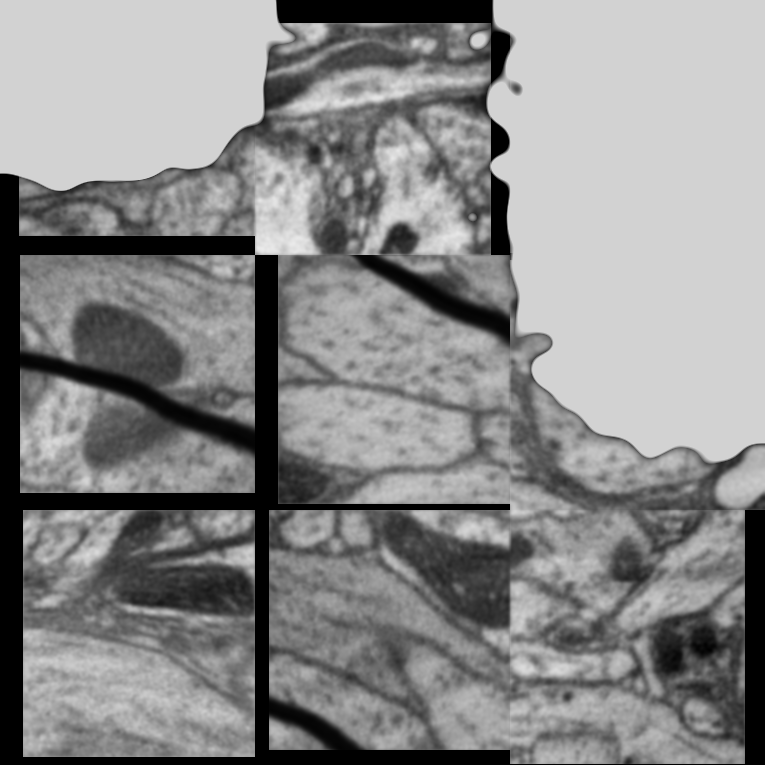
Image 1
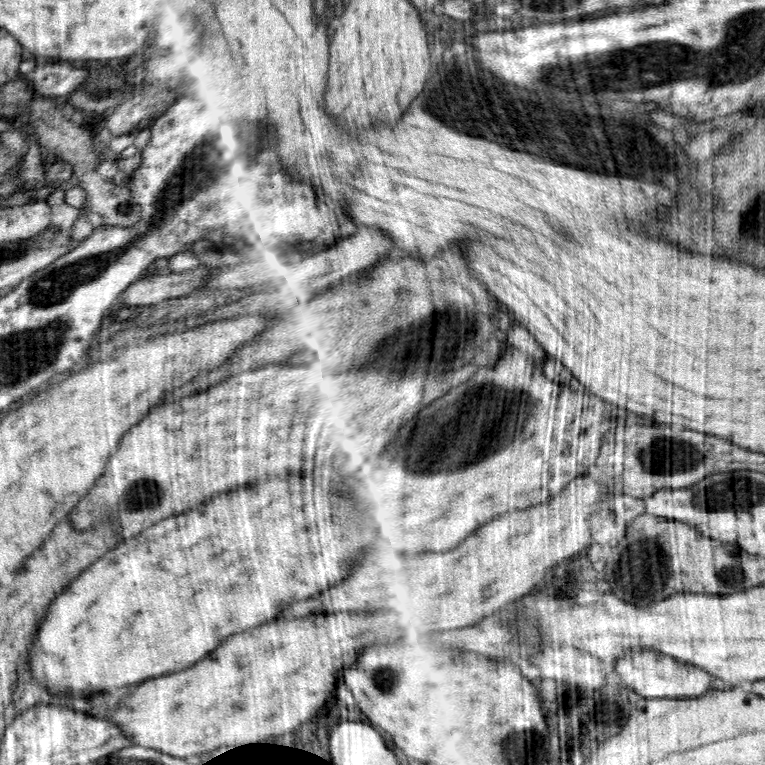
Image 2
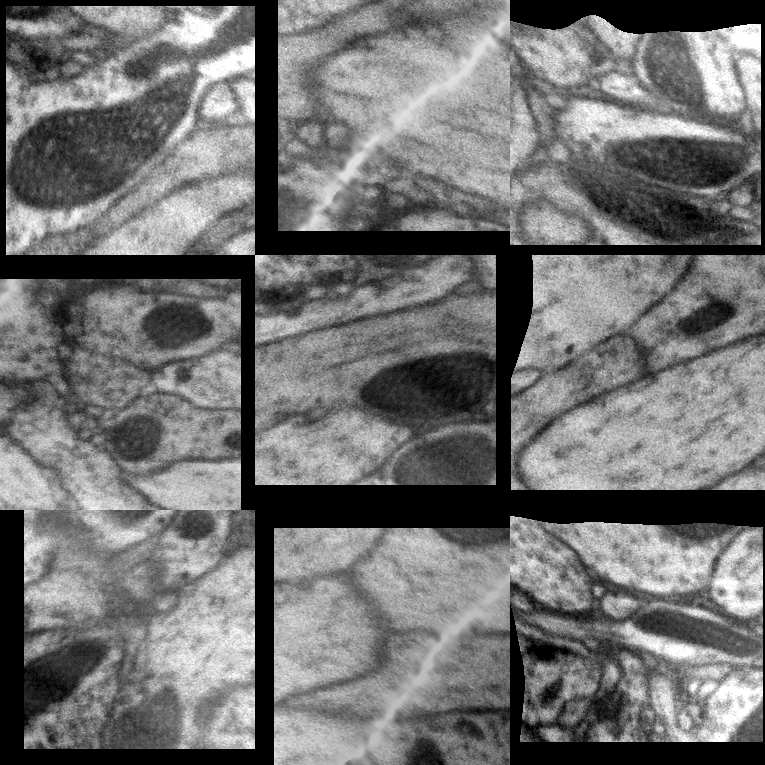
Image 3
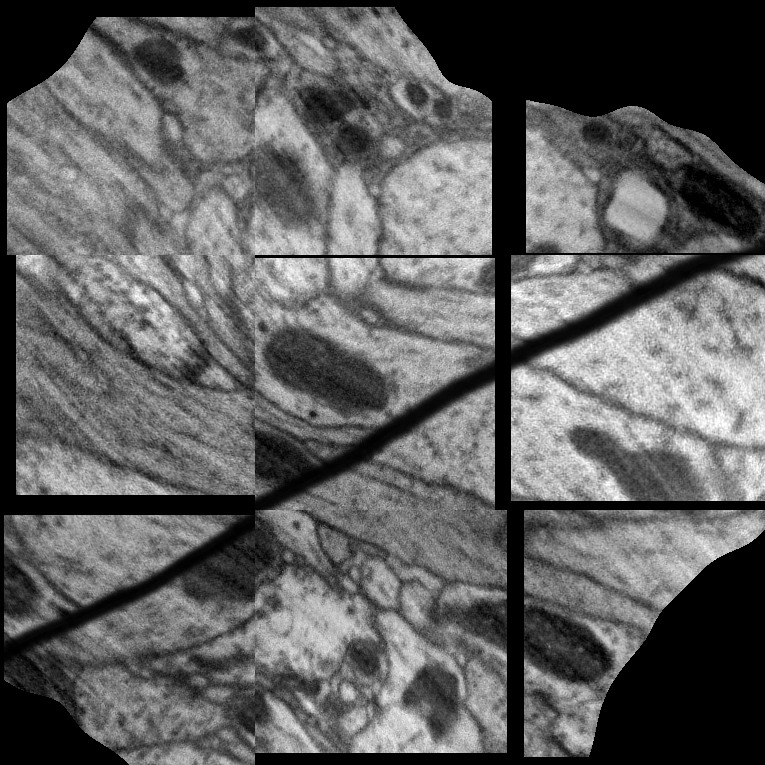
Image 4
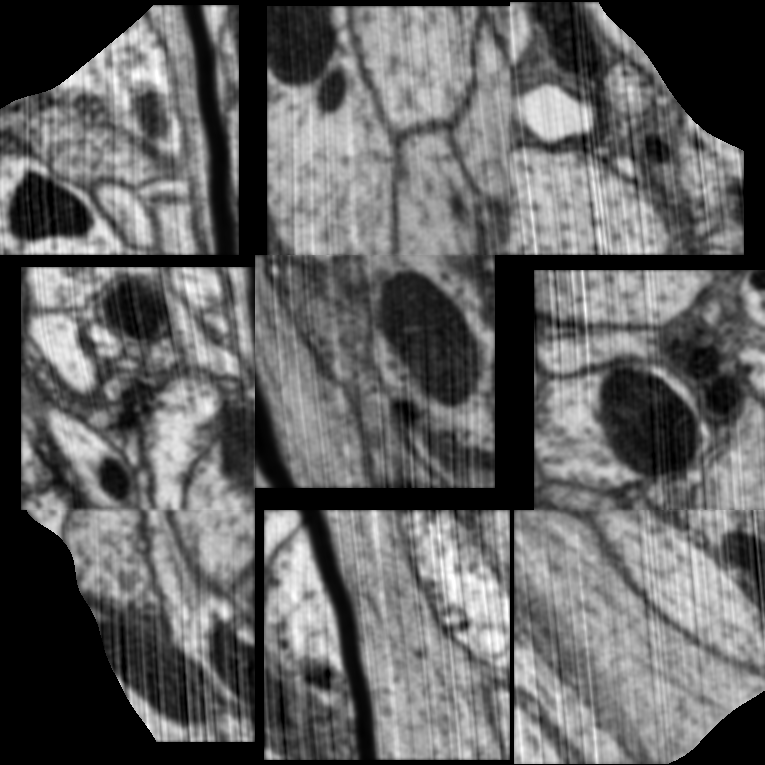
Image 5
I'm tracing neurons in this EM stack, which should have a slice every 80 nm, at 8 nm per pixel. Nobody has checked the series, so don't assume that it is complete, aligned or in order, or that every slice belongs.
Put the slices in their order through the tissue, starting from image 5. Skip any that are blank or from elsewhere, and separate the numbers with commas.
5, 4, 1, 3, 2

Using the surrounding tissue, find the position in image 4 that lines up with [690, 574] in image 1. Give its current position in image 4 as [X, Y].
[276, 159]

